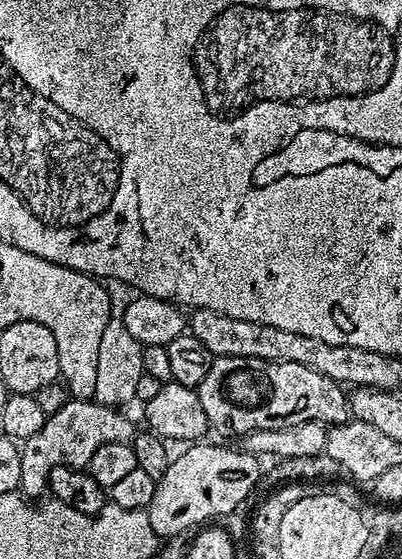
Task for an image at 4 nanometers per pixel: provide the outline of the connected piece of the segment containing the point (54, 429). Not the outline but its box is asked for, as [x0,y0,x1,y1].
[20,398,136,497]

